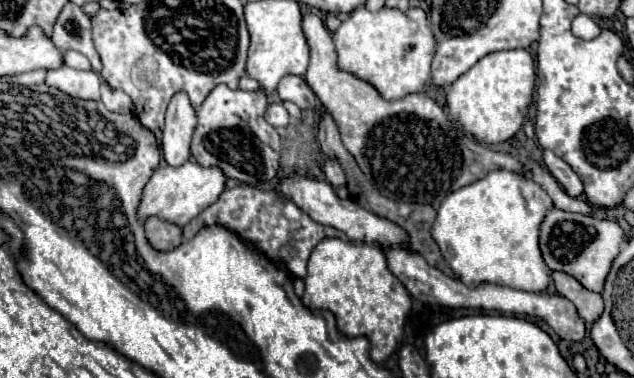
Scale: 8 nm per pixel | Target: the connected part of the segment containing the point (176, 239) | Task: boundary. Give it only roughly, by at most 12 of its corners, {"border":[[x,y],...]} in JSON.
{"border":[[148,218],[150,246],[170,252],[182,242],[182,230],[160,218]]}

